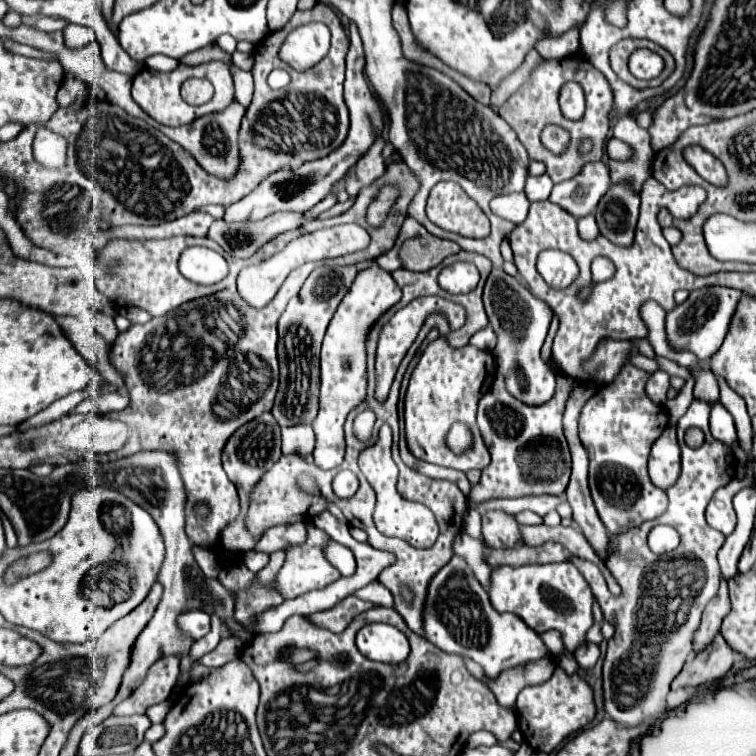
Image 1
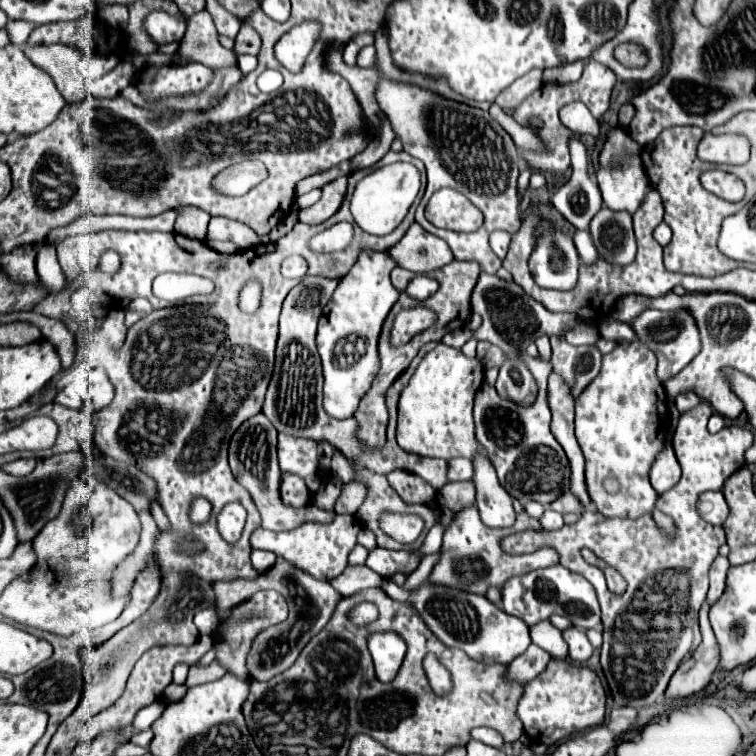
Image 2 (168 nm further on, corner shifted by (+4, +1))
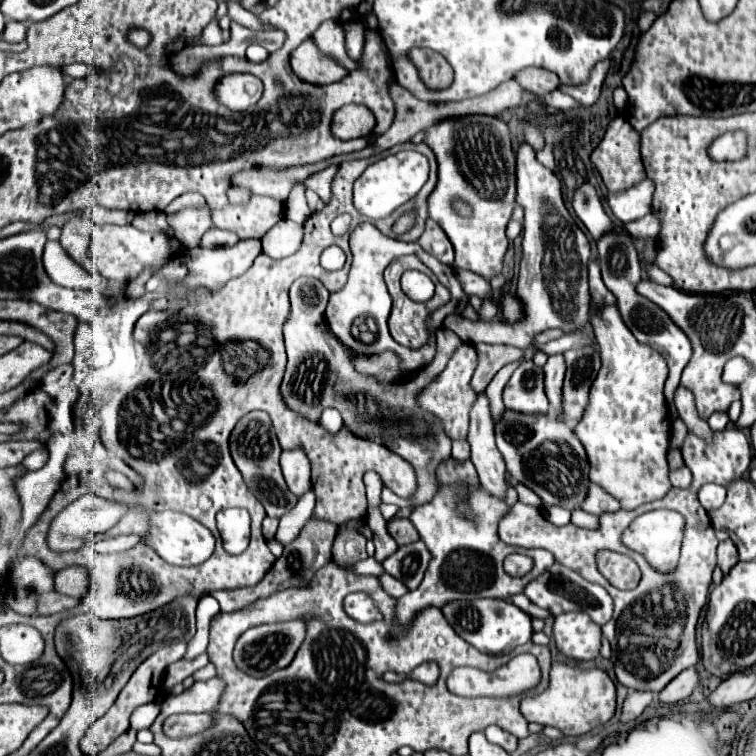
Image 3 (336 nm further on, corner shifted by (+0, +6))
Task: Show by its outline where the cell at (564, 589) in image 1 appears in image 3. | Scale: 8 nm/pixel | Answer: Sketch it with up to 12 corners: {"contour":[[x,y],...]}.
{"contour":[[554,563],[524,587],[554,615],[586,613],[596,625],[612,617],[604,587]]}

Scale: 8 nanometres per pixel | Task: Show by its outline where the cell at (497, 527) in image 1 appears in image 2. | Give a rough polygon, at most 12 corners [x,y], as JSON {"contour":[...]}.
{"contour":[[482,446],[472,458],[476,506],[486,526],[512,526],[512,496]]}

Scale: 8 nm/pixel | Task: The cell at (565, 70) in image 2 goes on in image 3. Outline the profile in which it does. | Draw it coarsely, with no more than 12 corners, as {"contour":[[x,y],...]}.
{"contour":[[536,67],[516,79],[538,97],[560,87],[556,73]]}

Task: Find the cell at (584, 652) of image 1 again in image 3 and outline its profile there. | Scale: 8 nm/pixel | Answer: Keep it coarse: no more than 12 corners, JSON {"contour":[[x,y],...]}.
{"contour":[[584,613],[554,617],[554,643],[570,659],[600,653],[600,627]]}

